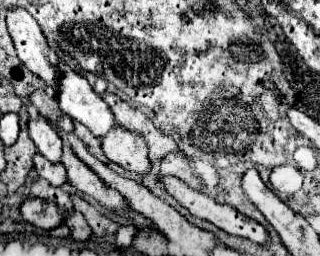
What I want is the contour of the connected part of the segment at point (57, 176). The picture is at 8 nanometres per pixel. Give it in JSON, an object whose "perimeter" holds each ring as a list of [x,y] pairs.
{"perimeter":[[[35,153],[35,171],[39,173],[39,177],[47,179],[51,185],[59,187],[65,183],[65,167],[61,163],[49,163],[41,153]]]}

